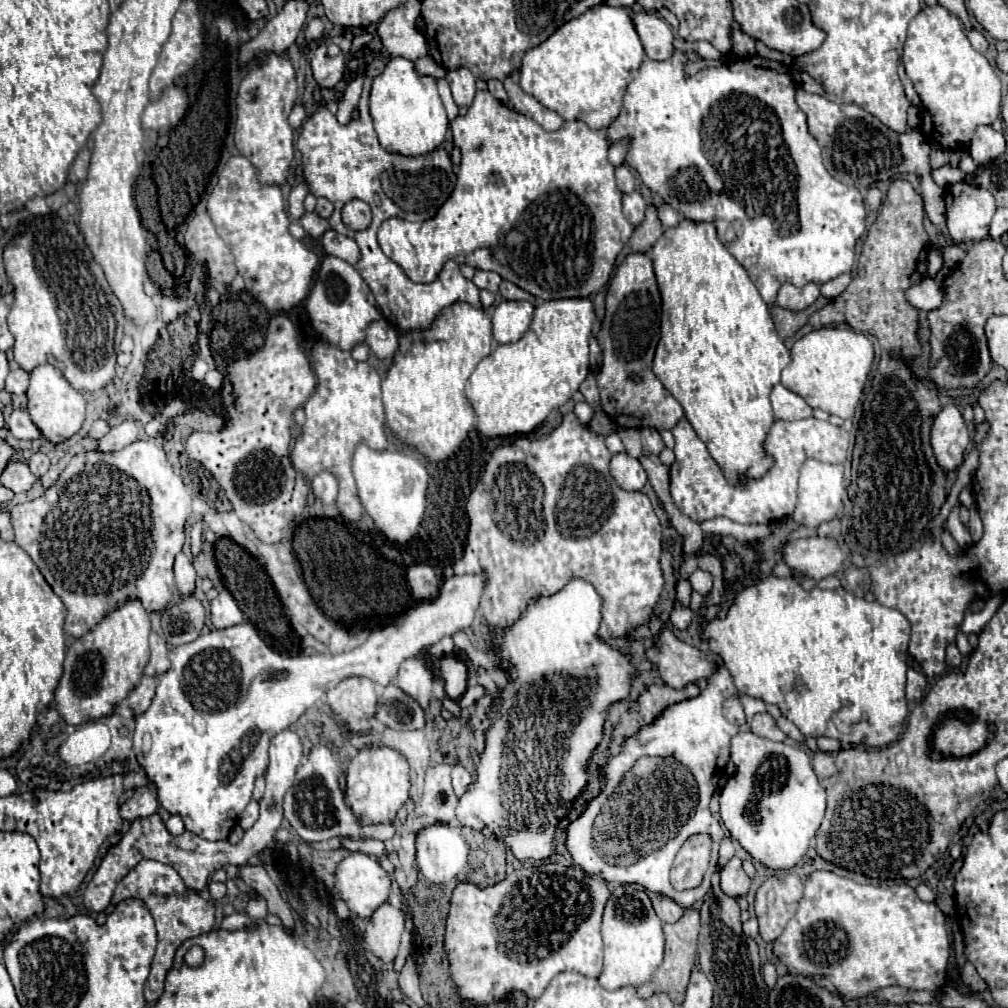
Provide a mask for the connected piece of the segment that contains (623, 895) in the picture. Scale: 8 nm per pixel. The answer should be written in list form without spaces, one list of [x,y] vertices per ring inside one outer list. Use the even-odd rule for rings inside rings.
[[[618,886],[612,890],[608,904],[604,908],[602,920],[604,938],[604,968],[598,982],[606,990],[616,990],[622,986],[642,986],[652,980],[652,974],[662,964],[664,954],[664,934],[662,922],[656,916],[650,898],[642,890],[630,886]]]

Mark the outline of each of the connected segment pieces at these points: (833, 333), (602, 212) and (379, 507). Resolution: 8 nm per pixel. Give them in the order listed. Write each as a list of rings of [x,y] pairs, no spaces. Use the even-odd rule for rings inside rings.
[[[845,325],[812,330],[792,346],[792,362],[782,370],[782,384],[802,396],[812,408],[820,408],[840,418],[852,418],[860,404],[864,384],[874,362],[872,340]]]
[[[488,90],[484,92],[476,92],[476,98],[472,102],[472,106],[468,108],[466,116],[458,116],[450,122],[450,130],[454,136],[454,144],[462,150],[462,162],[460,162],[460,170],[458,170],[458,182],[456,188],[452,192],[452,196],[444,202],[444,206],[438,210],[438,214],[432,220],[426,220],[422,224],[418,222],[408,222],[402,218],[390,218],[386,220],[380,230],[378,230],[378,244],[382,248],[382,252],[394,260],[396,264],[400,264],[404,268],[404,272],[408,274],[410,280],[414,282],[432,282],[440,270],[442,264],[446,260],[456,260],[458,264],[470,264],[474,268],[480,270],[492,270],[498,272],[504,280],[510,280],[514,284],[518,284],[522,290],[530,292],[536,298],[542,300],[562,300],[562,298],[588,298],[598,294],[610,280],[616,256],[620,254],[620,250],[624,248],[624,244],[628,242],[628,238],[632,236],[634,226],[626,220],[626,216],[622,214],[622,192],[616,186],[614,180],[614,166],[608,162],[608,148],[610,148],[610,140],[606,136],[606,128],[600,130],[590,130],[584,122],[574,120],[574,122],[564,122],[558,130],[554,132],[546,132],[540,124],[536,124],[532,118],[504,106],[500,100],[496,100]]]
[[[360,444],[352,460],[354,478],[358,484],[358,496],[364,504],[366,514],[374,520],[376,528],[392,542],[406,544],[410,542],[422,524],[426,510],[426,490],[428,490],[428,472],[404,450],[370,450],[366,444]]]

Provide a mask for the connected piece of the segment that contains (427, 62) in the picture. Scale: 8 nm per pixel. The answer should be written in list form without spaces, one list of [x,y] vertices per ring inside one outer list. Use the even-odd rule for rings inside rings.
[[[422,56],[422,58],[414,60],[414,68],[418,68],[418,72],[422,72],[422,76],[434,76],[434,80],[442,78],[442,68],[430,56]]]

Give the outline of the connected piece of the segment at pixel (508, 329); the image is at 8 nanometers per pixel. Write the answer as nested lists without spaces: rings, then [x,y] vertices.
[[[524,300],[500,302],[492,312],[494,340],[500,344],[518,342],[532,322],[532,312],[534,312],[534,306]]]

